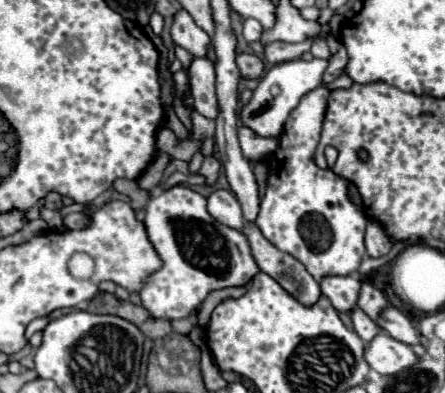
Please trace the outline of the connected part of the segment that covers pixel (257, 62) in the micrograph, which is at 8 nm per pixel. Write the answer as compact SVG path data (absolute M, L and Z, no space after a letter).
M237 50L237 54L235 54L235 62L241 72L241 78L247 78L247 80L261 78L261 74L265 70L261 58L257 58L255 54L243 54L241 50Z

